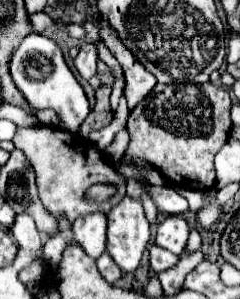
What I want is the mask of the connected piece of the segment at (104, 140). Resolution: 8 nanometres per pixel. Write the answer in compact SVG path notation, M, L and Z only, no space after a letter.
M124 95L120 98L119 107L117 111L113 113L113 121L98 131L91 132L89 140L100 151L104 151L112 143L114 137L125 127L125 121L127 121L127 115L129 115L129 109L127 109L127 103L125 103Z

